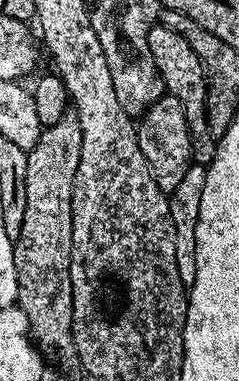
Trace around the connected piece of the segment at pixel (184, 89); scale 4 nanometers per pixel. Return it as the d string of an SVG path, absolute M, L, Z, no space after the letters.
M157 24L147 34L149 59L157 70L157 75L165 91L175 96L186 112L187 126L191 134L191 154L193 163L208 167L216 155L217 139L214 138L207 116L207 77L203 62L190 47L189 41L181 33L169 26Z

